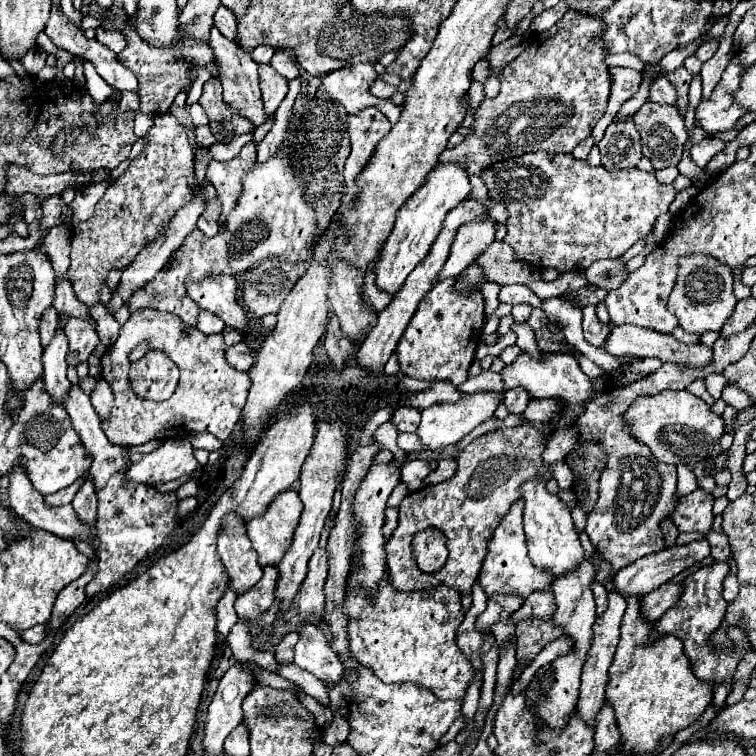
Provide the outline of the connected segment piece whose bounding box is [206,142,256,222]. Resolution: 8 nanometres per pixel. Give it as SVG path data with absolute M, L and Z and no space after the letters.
M250 142L242 148L242 152L228 160L228 162L218 162L212 160L208 166L208 180L218 192L218 198L222 202L222 216L220 222L224 222L226 214L234 208L238 194L242 192L242 176L250 172L252 164L256 162L256 146Z

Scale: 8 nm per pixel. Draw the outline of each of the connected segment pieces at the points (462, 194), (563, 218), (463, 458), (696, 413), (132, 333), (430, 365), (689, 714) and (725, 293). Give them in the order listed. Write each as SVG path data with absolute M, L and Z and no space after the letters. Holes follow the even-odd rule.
M454 162L438 164L430 172L426 184L422 184L422 188L396 214L396 224L384 244L382 258L380 258L380 262L376 262L378 288L382 288L390 294L396 294L402 288L406 276L414 270L416 264L420 264L424 260L430 246L434 244L448 210L454 208L458 202L462 202L470 194L470 190L472 190L470 176L468 176L464 164L454 164Z
M530 152L514 160L496 162L482 172L482 180L488 186L488 194L506 204L510 212L504 242L514 248L516 260L528 262L534 268L556 268L558 272L586 270L600 258L620 258L634 242L654 228L654 220L668 212L676 198L674 184L660 184L652 172L642 172L638 168L614 172L602 166L588 166L586 162L574 160L570 154L558 156L548 152Z
M522 426L506 428L506 434L502 430L488 432L460 452L460 466L452 480L408 494L400 504L398 528L386 544L392 586L400 592L412 592L446 584L458 588L460 594L470 594L470 588L478 578L478 568L482 566L482 556L486 556L486 540L490 540L494 528L510 510L510 504L522 498L520 486L533 477L543 477L547 481L552 478L548 464L542 460L544 450L546 436L538 428L534 428L534 432ZM426 528L440 530L450 548L446 566L436 574L420 572L414 562L412 538Z
M670 390L660 392L656 396L640 396L624 416L626 422L630 424L630 430L634 432L634 438L646 444L660 462L666 464L682 462L694 466L722 454L720 447L720 438L724 434L722 416L716 416L702 398L686 390L678 392Z
M146 308L130 314L128 322L120 328L118 340L102 356L102 378L114 392L112 414L110 418L102 420L102 430L106 432L108 440L116 446L140 446L150 440L166 440L176 434L183 436L185 432L186 436L191 433L212 432L218 440L224 442L238 422L250 388L248 374L232 368L226 362L224 354L226 344L220 332L204 336L200 330L190 328L190 332L184 334L180 328L180 318L168 312ZM144 340L150 342L150 348L164 350L180 370L178 388L164 402L142 400L130 390L128 354L136 344Z
M456 278L440 280L432 292L428 292L410 324L406 326L398 346L400 372L416 380L450 380L460 386L468 378L468 368L474 360L480 330L484 324L484 300L478 296L460 296L454 288Z
M628 596L626 604L628 608L620 626L620 644L608 672L606 702L616 712L622 748L644 754L656 750L662 736L676 734L694 724L712 702L714 686L696 678L690 660L684 656L680 638L672 634L652 638L654 622L642 618L640 596Z
M704 254L682 256L678 264L676 284L668 300L668 310L678 318L680 326L686 332L704 334L708 330L720 330L736 306L732 280L734 280L732 270L720 264L718 260L714 260L712 256L704 256Z

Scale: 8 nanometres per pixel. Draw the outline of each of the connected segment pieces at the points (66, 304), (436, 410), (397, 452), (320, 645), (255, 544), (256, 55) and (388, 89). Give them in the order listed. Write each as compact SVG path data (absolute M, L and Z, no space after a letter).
M68 276L58 278L56 294L54 294L54 308L58 312L66 312L68 316L82 316L86 320L92 320L88 314L88 308L82 302L78 302L78 298L74 296L74 290L72 290Z
M494 390L474 392L466 394L466 400L458 400L458 404L434 404L430 408L422 410L422 422L418 426L418 438L420 442L430 450L440 450L444 446L460 442L466 434L470 434L478 424L486 422L494 416L496 408L500 404L500 394Z
M390 422L378 426L376 432L374 432L374 442L376 442L376 444L382 444L382 448L388 448L388 450L394 454L394 459L396 461L408 460L409 453L401 450L397 446L397 438L398 430L396 430L394 424L390 424Z
M308 624L300 630L300 640L298 640L294 652L296 652L294 664L298 664L302 670L312 672L320 680L338 682L344 674L342 662L328 646L324 634L318 628L314 628L312 624Z
M294 488L282 492L274 498L274 504L266 508L262 518L246 522L246 534L252 542L252 548L258 552L258 564L280 564L282 556L292 544L294 530L300 522L302 502Z
M256 46L256 48L252 50L252 58L254 58L258 64L268 64L268 62L272 60L274 53L274 48L270 48L270 46Z
M376 80L374 86L370 88L370 92L372 92L374 96L394 96L396 90L398 90L396 86L392 86L392 84L384 82L384 80Z

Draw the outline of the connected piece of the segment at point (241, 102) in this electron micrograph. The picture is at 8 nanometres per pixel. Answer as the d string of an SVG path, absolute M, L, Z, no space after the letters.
M212 28L212 50L218 60L218 68L222 74L222 86L224 86L224 100L230 108L238 110L238 114L246 120L252 122L254 128L262 126L268 120L274 120L274 114L266 116L262 108L262 98L260 98L260 86L258 86L258 64L250 58L250 54L240 48L238 44L226 40L216 28Z

